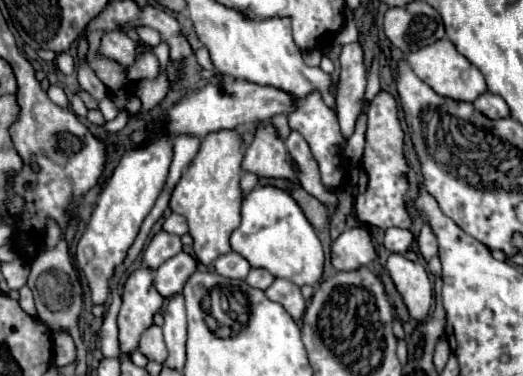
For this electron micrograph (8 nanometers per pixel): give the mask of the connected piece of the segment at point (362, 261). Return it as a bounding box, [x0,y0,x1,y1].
[332,227,376,271]

